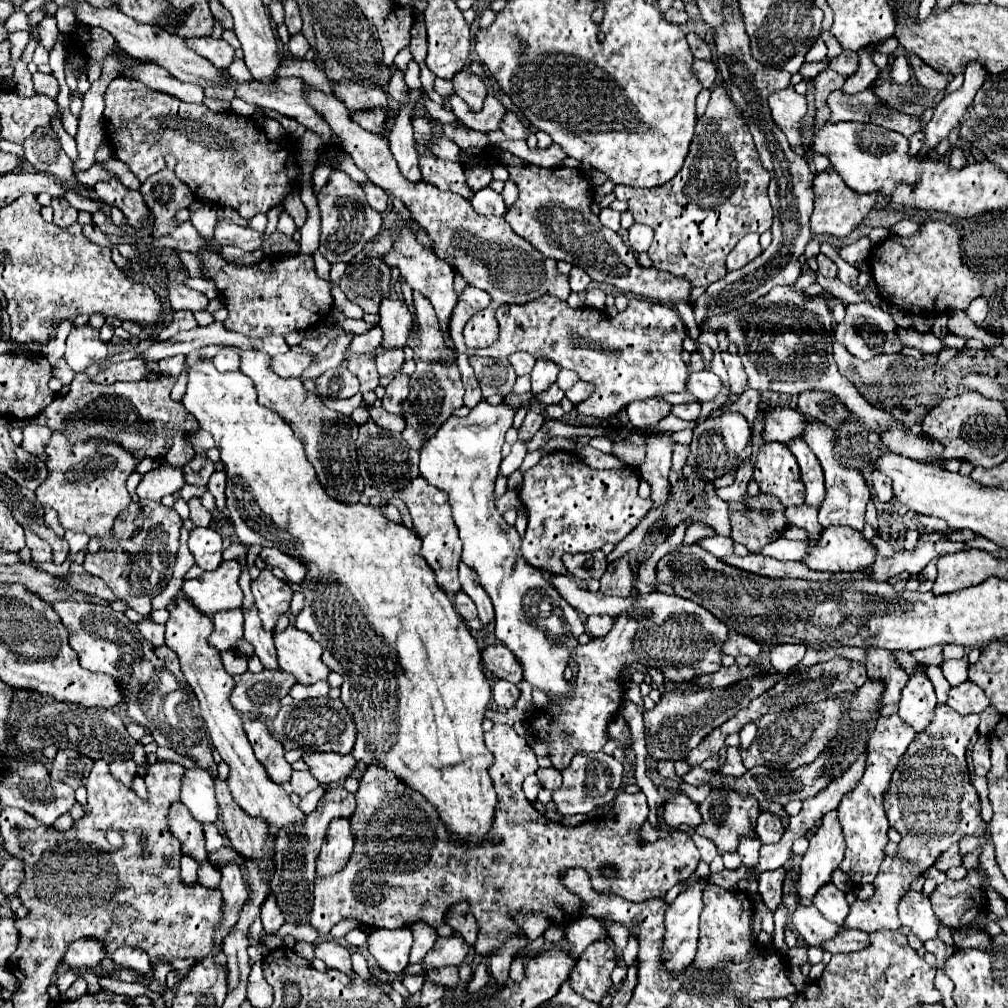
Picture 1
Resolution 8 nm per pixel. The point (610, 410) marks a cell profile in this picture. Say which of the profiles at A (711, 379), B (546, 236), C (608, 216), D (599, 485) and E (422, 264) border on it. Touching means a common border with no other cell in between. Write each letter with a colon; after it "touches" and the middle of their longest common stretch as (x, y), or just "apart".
A: touches (686, 381)
B: touches (653, 301)
C: apart
D: apart
E: touches (449, 320)

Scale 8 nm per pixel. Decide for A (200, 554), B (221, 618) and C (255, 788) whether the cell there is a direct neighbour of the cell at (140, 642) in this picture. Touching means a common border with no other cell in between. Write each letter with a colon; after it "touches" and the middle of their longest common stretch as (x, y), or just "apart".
A: apart
B: apart
C: touches (193, 693)

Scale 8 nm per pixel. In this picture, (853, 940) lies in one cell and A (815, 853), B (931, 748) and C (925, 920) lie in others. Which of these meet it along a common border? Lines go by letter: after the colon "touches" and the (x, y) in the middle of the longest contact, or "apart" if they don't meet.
A: apart
B: touches (856, 929)
C: apart

